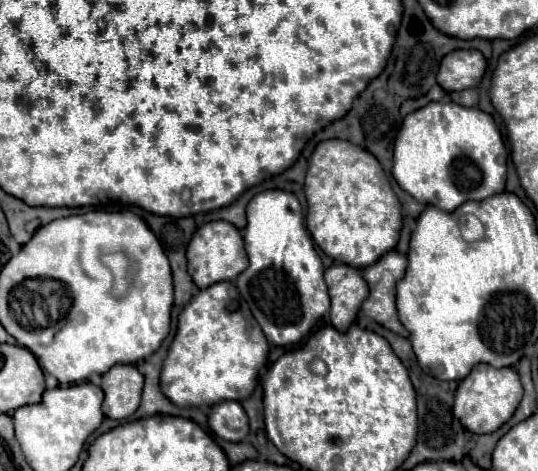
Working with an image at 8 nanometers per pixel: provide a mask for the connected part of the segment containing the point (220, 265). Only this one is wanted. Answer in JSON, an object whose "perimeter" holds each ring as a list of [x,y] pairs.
{"perimeter":[[[209,221],[201,229],[197,229],[187,247],[187,259],[189,273],[199,289],[205,289],[219,281],[233,281],[249,265],[241,231],[227,221]]]}

